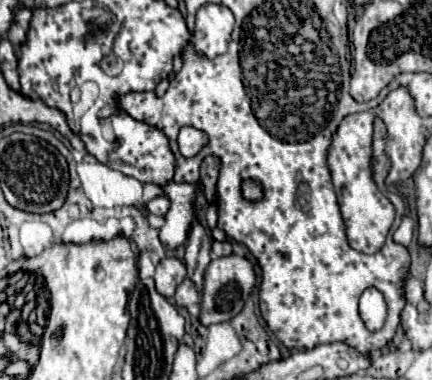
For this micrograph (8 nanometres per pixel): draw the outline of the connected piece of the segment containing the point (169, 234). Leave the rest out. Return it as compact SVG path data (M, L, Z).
M170 182L164 186L164 192L170 200L170 210L164 216L166 224L160 230L160 240L170 248L176 250L178 246L186 244L188 232L194 224L194 198L200 190L200 184L176 184Z

